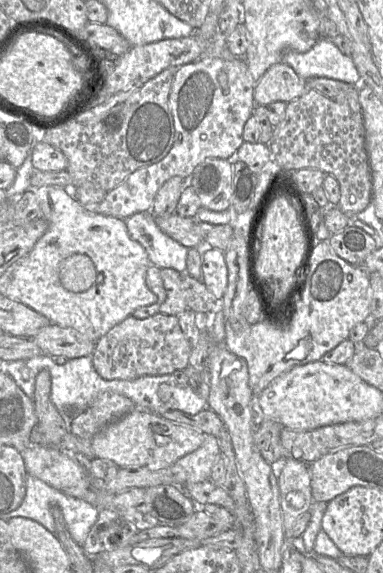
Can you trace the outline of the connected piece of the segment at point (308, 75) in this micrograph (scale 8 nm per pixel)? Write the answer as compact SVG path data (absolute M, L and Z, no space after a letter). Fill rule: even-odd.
M319 38L312 49L305 53L287 50L281 62L292 67L306 81L315 77L323 77L353 86L360 86L361 83L352 58L344 55L330 39Z

